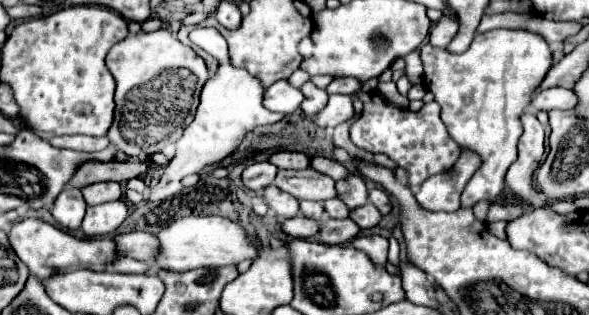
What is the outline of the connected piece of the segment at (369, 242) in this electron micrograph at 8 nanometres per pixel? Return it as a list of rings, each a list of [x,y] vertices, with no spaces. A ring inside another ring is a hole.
[[[357,236],[351,240],[351,246],[367,252],[367,256],[371,256],[371,260],[375,260],[375,264],[385,266],[387,248],[389,248],[387,238],[383,238],[383,236]]]

